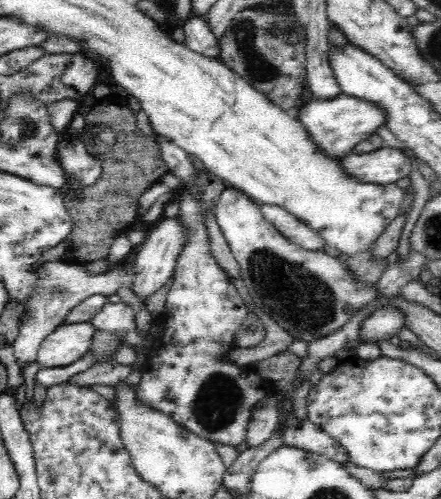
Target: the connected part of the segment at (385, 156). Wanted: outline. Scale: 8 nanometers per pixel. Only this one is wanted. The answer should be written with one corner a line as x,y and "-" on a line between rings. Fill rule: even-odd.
382,147
368,154
350,154
341,158
345,172
358,182
394,184
409,176
415,168
410,158
392,147

